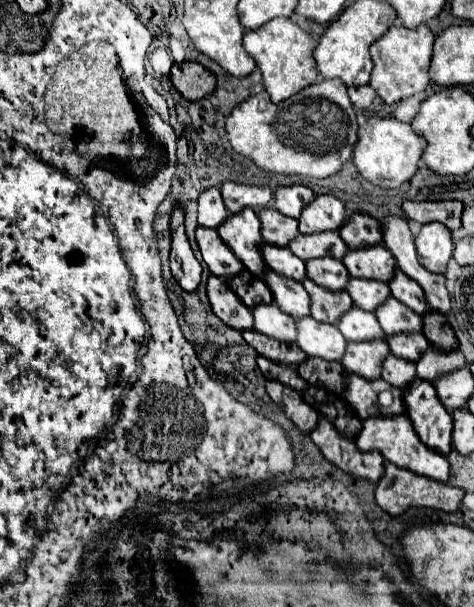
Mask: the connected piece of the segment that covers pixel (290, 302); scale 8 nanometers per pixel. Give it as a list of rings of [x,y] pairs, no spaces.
[[[268,271],[266,285],[274,293],[276,305],[286,315],[290,315],[292,319],[300,319],[300,317],[310,315],[310,299],[308,299],[308,293],[302,287],[302,283],[286,279],[282,275],[276,275],[274,271]]]

